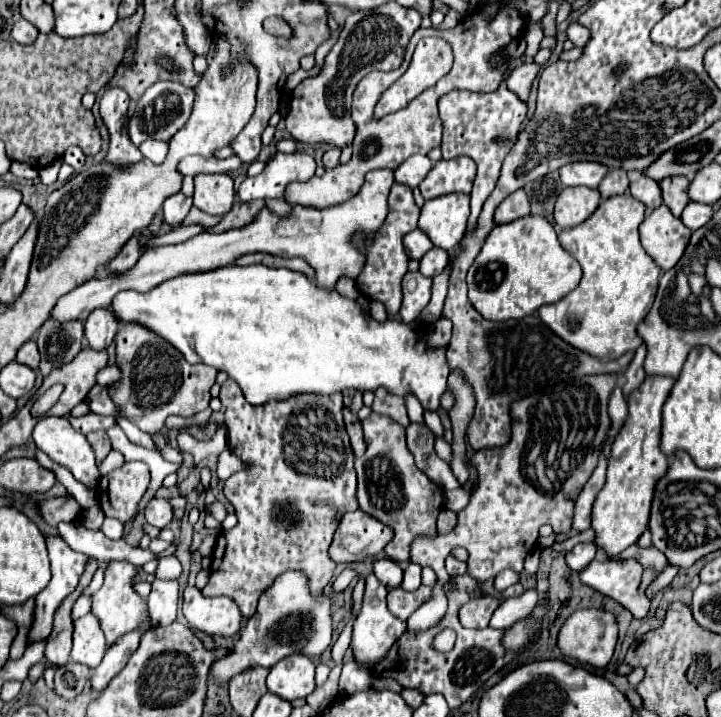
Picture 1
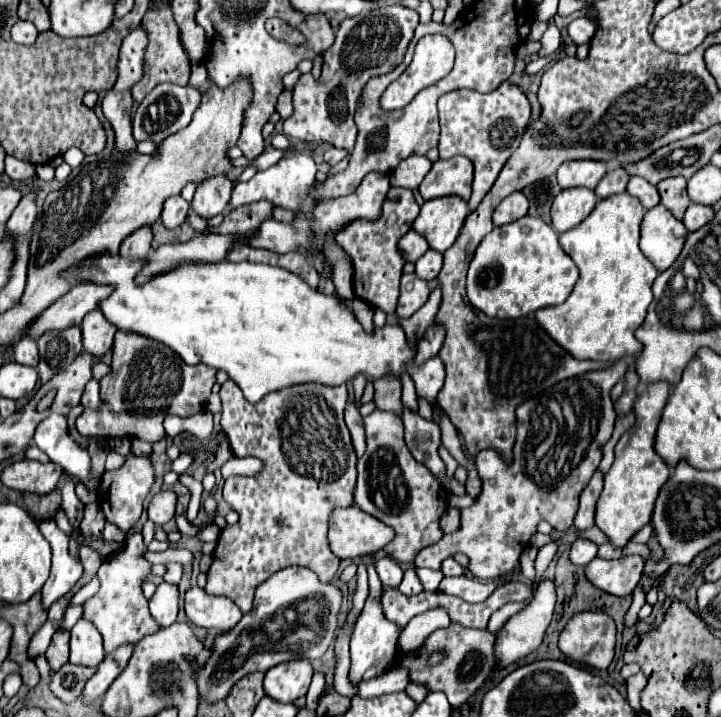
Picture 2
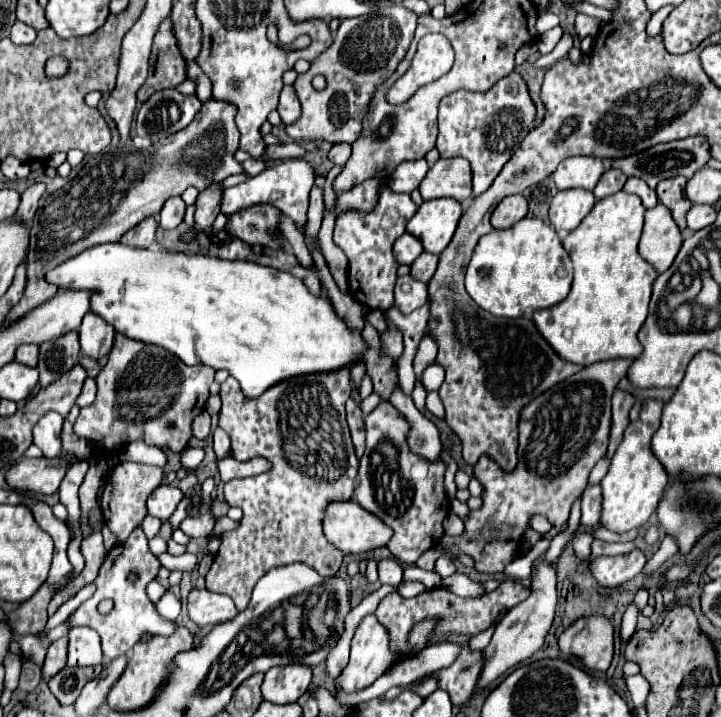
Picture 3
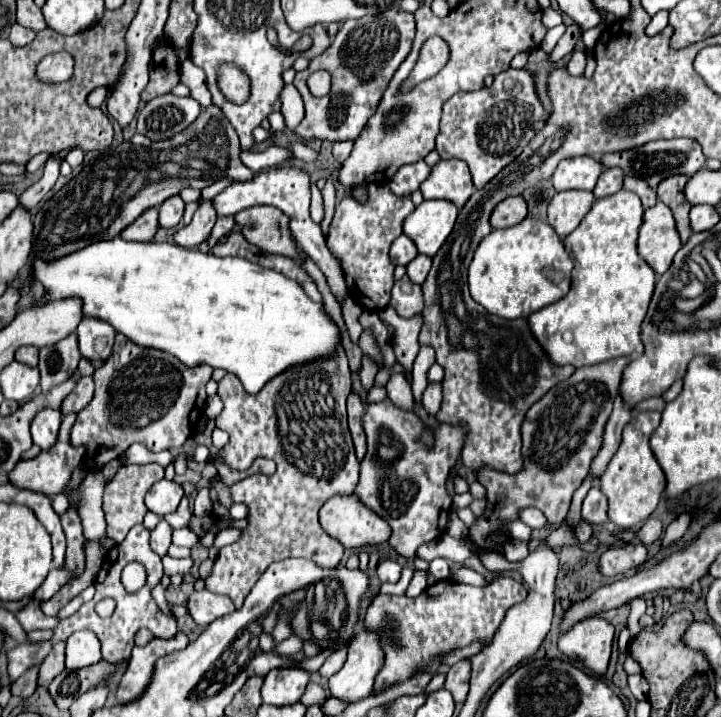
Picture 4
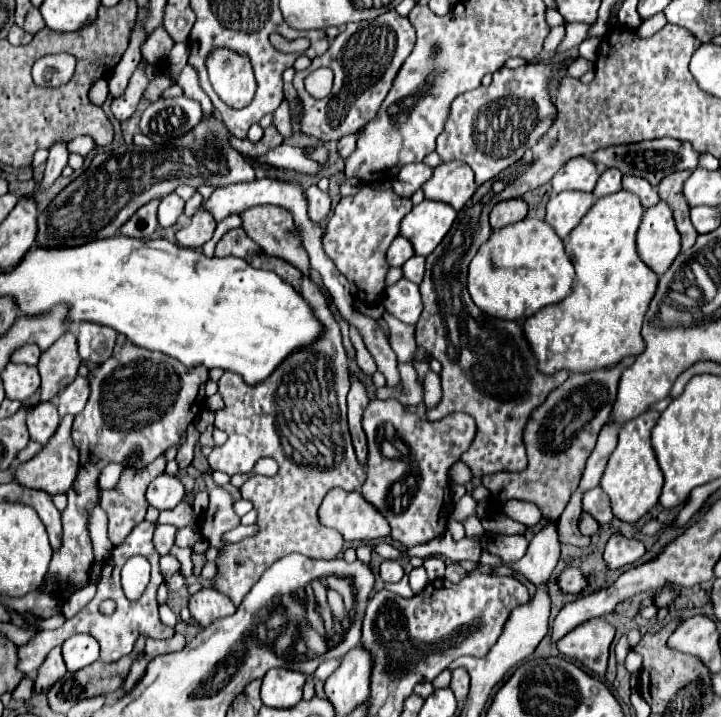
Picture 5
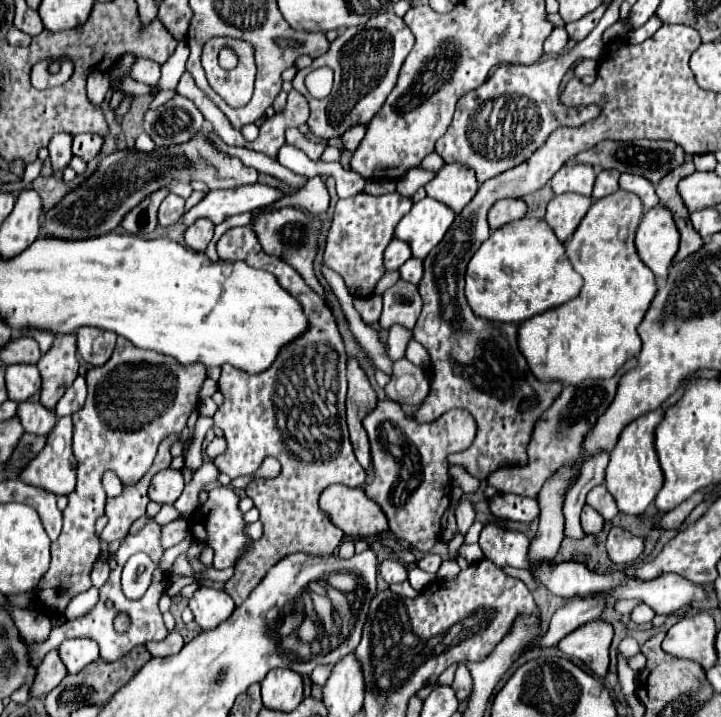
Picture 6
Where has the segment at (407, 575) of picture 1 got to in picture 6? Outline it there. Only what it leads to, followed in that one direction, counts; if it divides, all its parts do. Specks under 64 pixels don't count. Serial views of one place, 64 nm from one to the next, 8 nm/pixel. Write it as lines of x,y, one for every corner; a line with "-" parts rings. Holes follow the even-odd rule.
416,566
416,568
412,568
412,570
410,570
408,580
410,580
412,588
420,592
420,590
422,590
422,588
424,588
428,582
432,582
432,580
434,580
434,576
430,576
428,572
424,572
424,570
420,570
420,568

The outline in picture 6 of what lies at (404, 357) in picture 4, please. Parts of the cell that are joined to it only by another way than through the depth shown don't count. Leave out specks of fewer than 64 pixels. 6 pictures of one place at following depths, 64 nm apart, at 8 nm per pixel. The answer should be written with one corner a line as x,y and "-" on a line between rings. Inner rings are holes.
394,324
394,326
390,328
390,338
388,338
388,342
386,342
388,356
390,356
392,360
404,358
410,340
412,340
412,332
406,330
406,328
402,328
400,324

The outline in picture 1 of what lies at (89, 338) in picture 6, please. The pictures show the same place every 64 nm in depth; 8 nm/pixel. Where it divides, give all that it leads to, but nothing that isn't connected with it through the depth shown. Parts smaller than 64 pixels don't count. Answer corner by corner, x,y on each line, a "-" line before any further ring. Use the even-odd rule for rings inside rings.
96,308
84,324
86,340
94,350
106,350
112,344
116,330
118,330
118,318
108,308

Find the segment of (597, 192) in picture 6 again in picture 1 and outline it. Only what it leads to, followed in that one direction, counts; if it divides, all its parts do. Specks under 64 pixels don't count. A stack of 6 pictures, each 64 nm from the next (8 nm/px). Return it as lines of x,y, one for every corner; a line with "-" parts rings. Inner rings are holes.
610,170
606,178
598,186
602,198
610,198
616,194
626,194
628,192
628,174
624,170

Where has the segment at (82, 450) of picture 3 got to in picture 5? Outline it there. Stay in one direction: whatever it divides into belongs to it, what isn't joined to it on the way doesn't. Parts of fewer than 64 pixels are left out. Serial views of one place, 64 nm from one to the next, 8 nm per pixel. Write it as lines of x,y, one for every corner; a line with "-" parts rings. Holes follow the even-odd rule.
64,416
60,420
60,426
58,426
58,432
50,438
50,442
32,458
28,460
26,464
18,464
16,468
16,474
14,474
14,480
26,488
34,488
34,490
44,490
48,494
64,494
70,490
70,486
74,484
74,478
76,478
76,472
78,472
78,464
80,464
80,452
78,448
72,444
72,438
70,438
70,430
72,430
72,422
74,422
74,416

